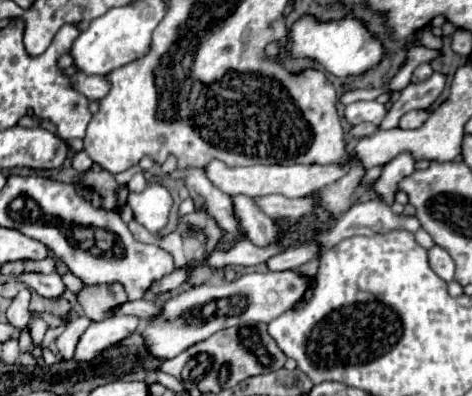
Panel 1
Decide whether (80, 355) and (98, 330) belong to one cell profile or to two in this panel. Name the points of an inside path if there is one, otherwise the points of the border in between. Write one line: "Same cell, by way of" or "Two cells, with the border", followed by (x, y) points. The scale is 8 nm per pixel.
Same cell, by way of (93, 344)

